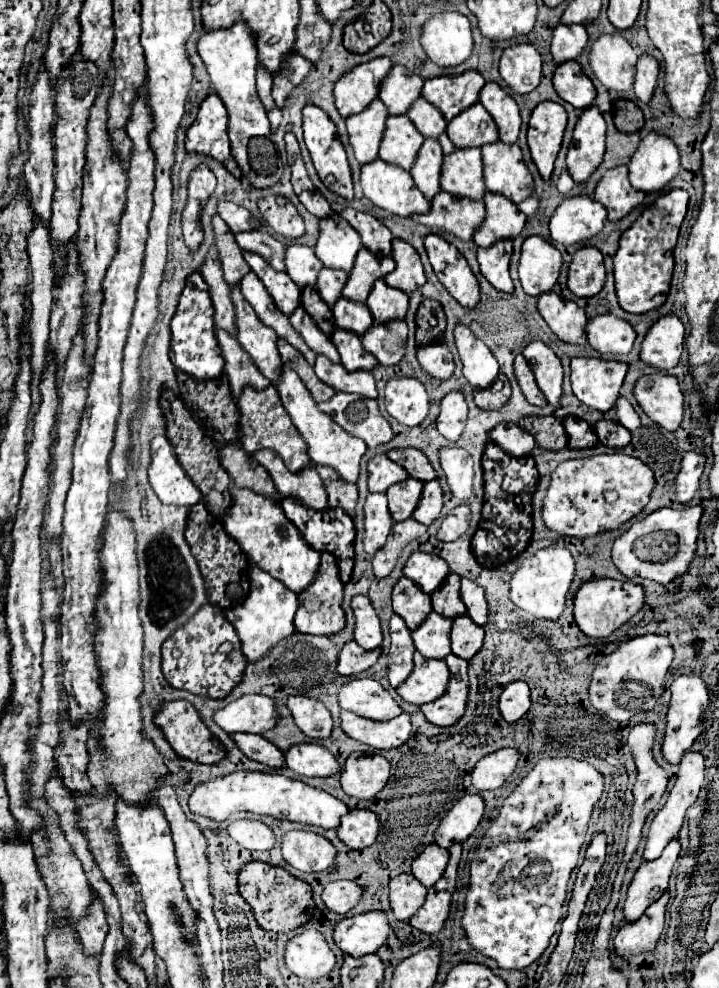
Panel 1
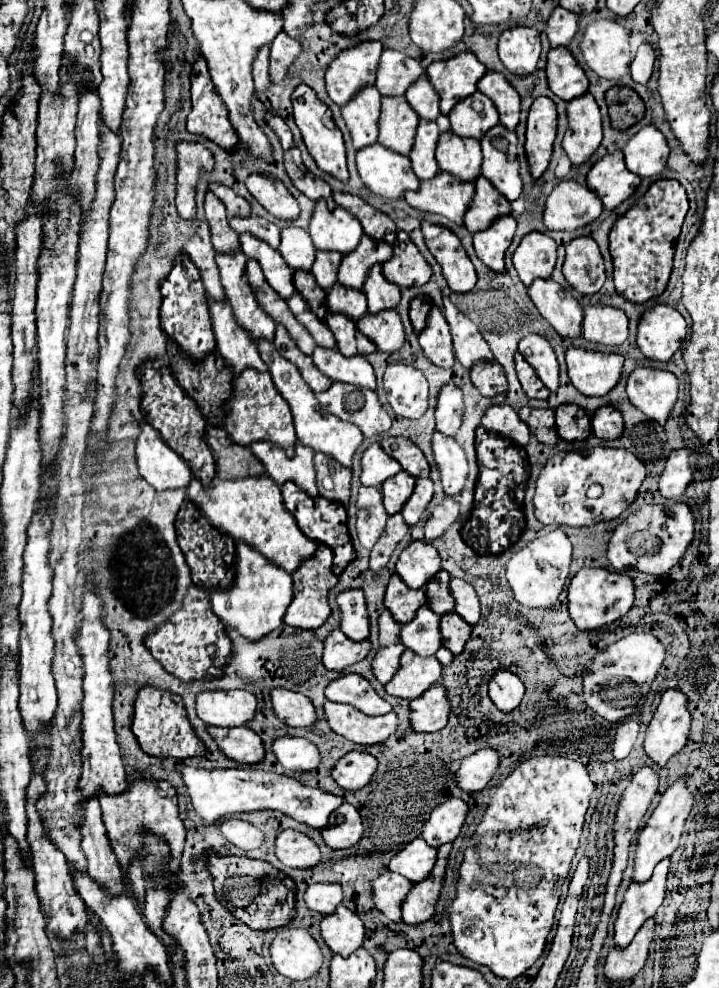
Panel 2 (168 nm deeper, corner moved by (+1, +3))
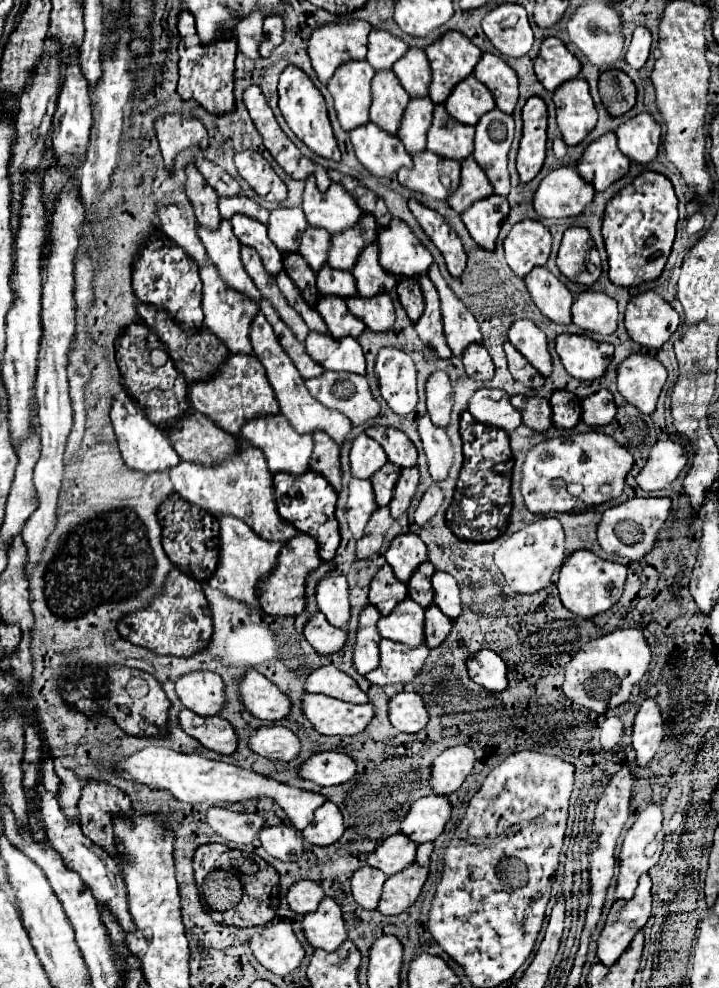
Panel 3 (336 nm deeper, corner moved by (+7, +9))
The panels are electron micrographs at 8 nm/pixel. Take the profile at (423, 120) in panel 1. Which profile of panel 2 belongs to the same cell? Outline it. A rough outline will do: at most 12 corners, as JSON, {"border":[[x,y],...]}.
{"border":[[427,77],[405,93],[421,119],[439,117],[439,95]]}

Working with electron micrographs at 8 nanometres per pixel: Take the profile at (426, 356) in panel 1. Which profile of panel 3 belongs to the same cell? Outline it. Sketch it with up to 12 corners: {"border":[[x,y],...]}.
{"border":[[421,275],[425,311],[415,331],[441,359],[453,353],[443,335],[437,289]]}

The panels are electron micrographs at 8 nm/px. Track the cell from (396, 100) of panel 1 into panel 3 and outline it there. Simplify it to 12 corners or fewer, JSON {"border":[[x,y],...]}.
{"border":[[371,29],[367,61],[391,69],[407,43],[389,31]]}

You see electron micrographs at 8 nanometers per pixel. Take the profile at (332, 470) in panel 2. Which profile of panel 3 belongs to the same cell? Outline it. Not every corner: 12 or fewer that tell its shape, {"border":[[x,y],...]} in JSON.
{"border":[[315,431],[309,467],[341,491],[339,447]]}

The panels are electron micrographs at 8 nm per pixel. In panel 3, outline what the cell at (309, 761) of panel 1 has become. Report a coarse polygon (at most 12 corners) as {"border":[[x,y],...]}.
{"border":[[287,727],[249,733],[249,749],[271,761],[291,761],[301,743]]}

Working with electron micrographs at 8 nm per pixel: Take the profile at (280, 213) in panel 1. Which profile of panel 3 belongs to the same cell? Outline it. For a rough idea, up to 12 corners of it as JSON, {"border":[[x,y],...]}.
{"border":[[251,149],[235,155],[239,175],[267,201],[285,201],[287,185]]}

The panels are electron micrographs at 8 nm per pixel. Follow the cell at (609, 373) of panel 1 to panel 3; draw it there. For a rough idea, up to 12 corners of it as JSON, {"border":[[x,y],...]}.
{"border":[[561,333],[555,351],[575,379],[593,381],[613,345]]}

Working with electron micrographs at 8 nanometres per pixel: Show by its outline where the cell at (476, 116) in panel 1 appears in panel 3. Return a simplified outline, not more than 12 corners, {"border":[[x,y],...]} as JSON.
{"border":[[475,75],[455,85],[445,107],[475,125],[495,99]]}

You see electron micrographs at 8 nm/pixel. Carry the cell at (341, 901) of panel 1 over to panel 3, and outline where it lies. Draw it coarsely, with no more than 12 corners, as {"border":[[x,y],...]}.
{"border":[[297,881],[287,891],[297,915],[317,911],[321,885]]}

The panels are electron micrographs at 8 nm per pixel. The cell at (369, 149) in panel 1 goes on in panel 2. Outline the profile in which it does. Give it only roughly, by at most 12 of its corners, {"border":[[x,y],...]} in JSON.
{"border":[[363,89],[341,107],[353,147],[377,141],[381,97]]}

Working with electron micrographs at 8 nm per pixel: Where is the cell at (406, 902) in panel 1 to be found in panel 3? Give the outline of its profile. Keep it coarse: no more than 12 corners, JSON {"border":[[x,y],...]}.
{"border":[[369,865],[351,877],[353,899],[375,909],[387,875]]}

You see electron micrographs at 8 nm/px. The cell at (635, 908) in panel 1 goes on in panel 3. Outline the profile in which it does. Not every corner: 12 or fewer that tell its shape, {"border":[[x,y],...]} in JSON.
{"border":[[651,879],[631,901],[615,901],[597,939],[597,959],[611,967],[651,917]]}

